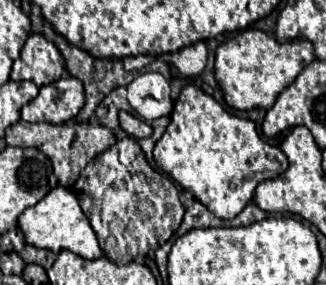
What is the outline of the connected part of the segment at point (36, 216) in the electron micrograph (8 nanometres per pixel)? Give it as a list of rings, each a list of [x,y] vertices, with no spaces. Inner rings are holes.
[[[54,187],[42,201],[36,205],[28,207],[20,217],[18,217],[20,229],[26,237],[26,243],[40,247],[40,249],[50,249],[54,253],[60,253],[62,249],[68,249],[84,259],[98,259],[102,255],[102,249],[98,245],[96,233],[90,227],[88,217],[78,205],[78,199],[72,191],[64,187]]]

